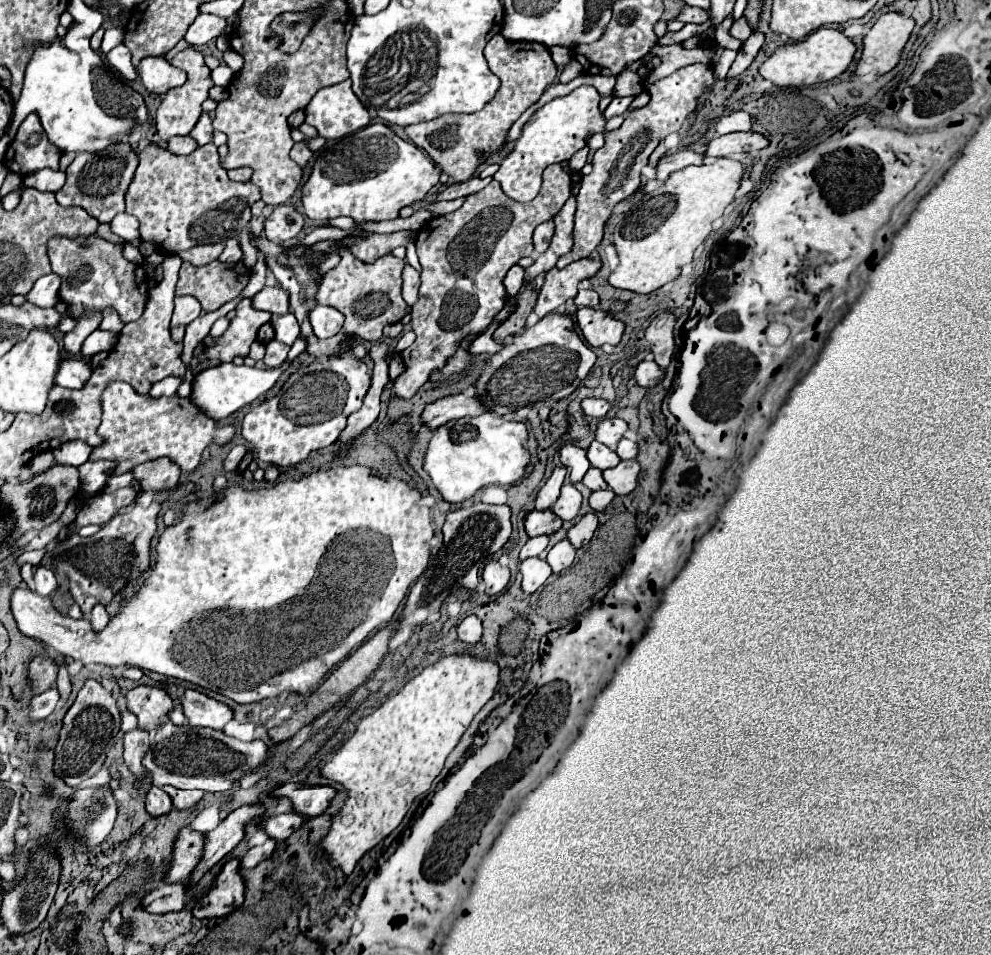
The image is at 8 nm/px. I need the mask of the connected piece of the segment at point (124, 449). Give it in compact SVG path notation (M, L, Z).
M110 382L100 396L102 404L102 422L98 434L104 436L104 444L94 448L92 460L110 458L118 462L114 474L130 472L132 466L148 460L156 460L162 456L172 458L182 472L192 472L200 464L200 456L206 446L212 442L226 444L234 436L234 426L218 428L212 418L200 412L190 398L158 398L152 400L150 396L140 396L134 388L126 382Z

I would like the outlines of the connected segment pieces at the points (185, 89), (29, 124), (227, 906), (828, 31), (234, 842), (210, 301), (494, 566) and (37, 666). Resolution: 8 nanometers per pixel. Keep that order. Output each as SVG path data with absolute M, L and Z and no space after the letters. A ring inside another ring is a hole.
M188 48L184 52L178 52L174 56L172 64L182 68L188 74L188 80L178 88L168 90L164 100L160 102L158 116L156 116L156 128L158 128L158 134L162 140L170 140L172 136L190 134L190 130L196 126L196 122L202 114L202 102L208 98L208 90L214 86L214 82L210 78L210 68L204 64L204 56L196 48Z
M30 114L20 124L2 164L6 164L6 168L16 174L30 174L42 168L58 170L60 154L62 152L50 144L38 116Z
M238 858L222 864L214 884L198 898L192 914L194 918L224 918L244 902L244 880L238 872Z
M818 28L804 40L778 46L758 68L758 74L780 88L800 88L828 82L848 70L856 54L856 46L836 28Z
M260 804L242 806L242 808L234 810L234 812L230 812L212 832L208 832L204 836L202 858L196 864L190 878L186 878L184 882L188 886L194 886L202 878L206 868L212 868L214 864L218 864L230 850L234 850L238 846L238 842L244 836L244 824L252 822L254 818L260 818L262 812L264 812L264 808Z
M184 262L180 268L176 294L190 294L202 304L202 312L214 312L222 304L240 296L248 278L250 272L240 262L214 262L206 266L192 266L190 262Z
M488 560L484 564L484 570L482 570L482 580L486 584L486 594L494 596L494 594L500 594L506 588L506 584L510 580L510 572L500 562Z
M34 656L28 664L28 680L30 680L30 692L40 694L56 684L58 664L50 658Z

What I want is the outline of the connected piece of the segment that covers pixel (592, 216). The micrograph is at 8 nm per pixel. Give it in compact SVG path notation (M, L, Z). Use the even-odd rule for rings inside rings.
M690 64L654 84L650 84L648 78L644 78L642 84L650 96L650 102L644 108L632 110L618 130L604 132L606 144L594 152L590 160L592 172L580 180L582 188L578 194L578 208L574 214L574 232L572 232L574 244L568 254L558 258L556 262L558 268L564 268L570 262L586 258L600 244L604 224L610 218L612 208L620 200L632 196L638 190L640 168L648 164L648 156L654 152L660 140L664 140L664 136L680 130L686 114L692 112L698 106L700 98L708 92L708 88L714 86L714 72L710 64Z

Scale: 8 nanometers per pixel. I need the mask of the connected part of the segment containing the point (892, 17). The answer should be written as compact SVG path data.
M898 12L882 14L862 38L862 54L854 62L852 76L858 78L870 72L886 74L888 70L892 70L898 64L900 52L908 42L912 28L912 18L904 18Z

